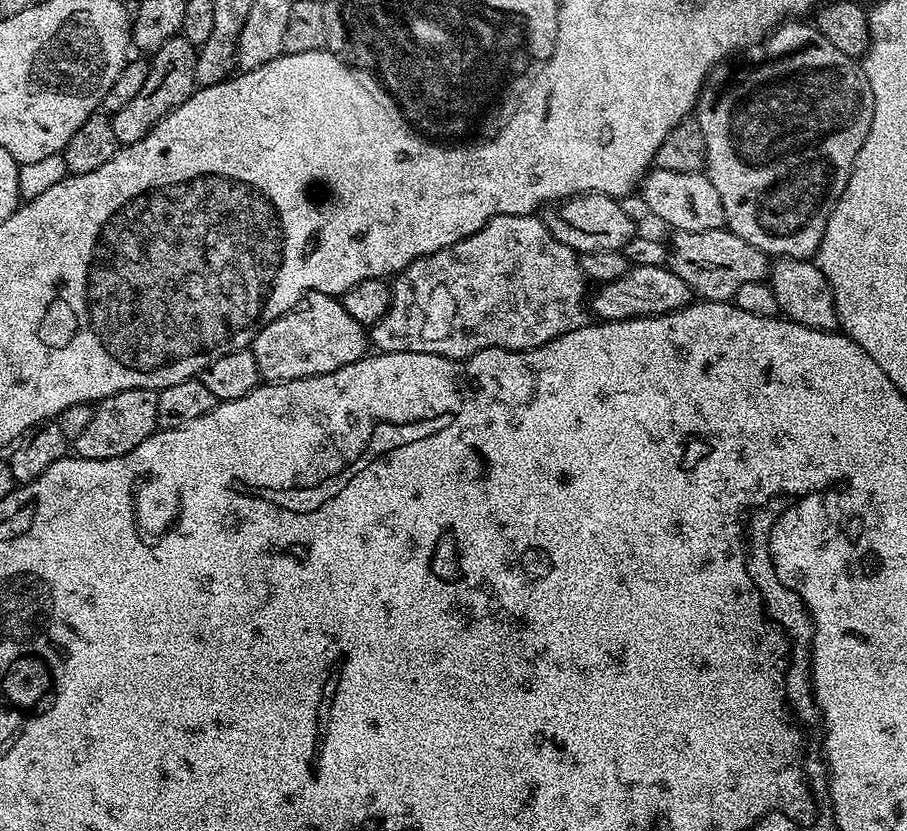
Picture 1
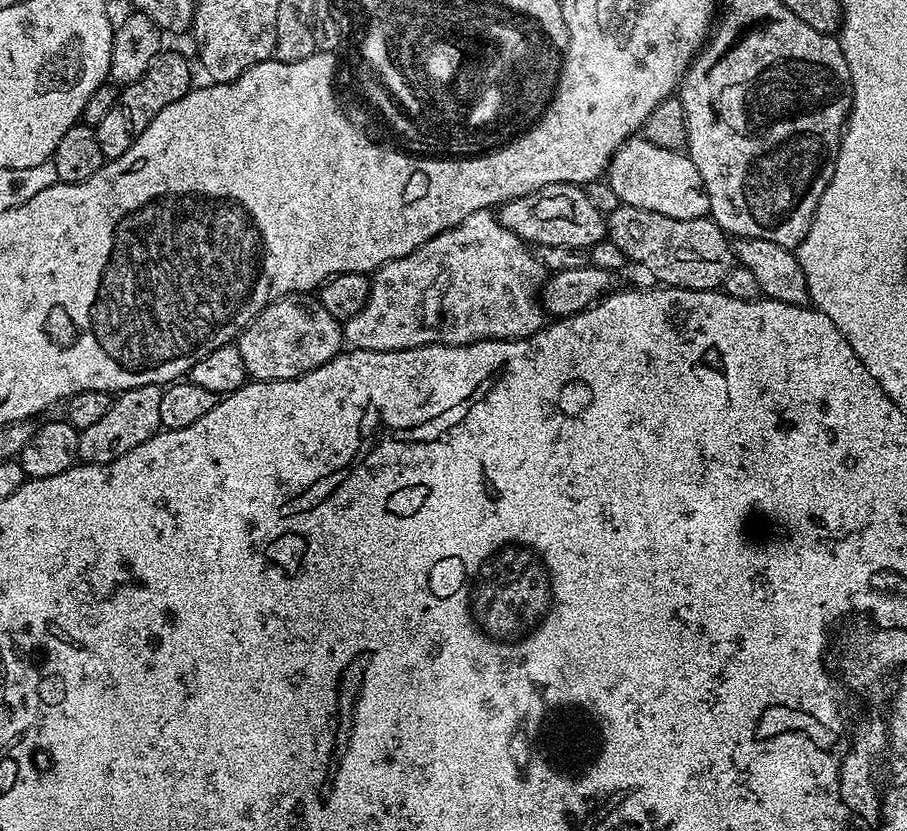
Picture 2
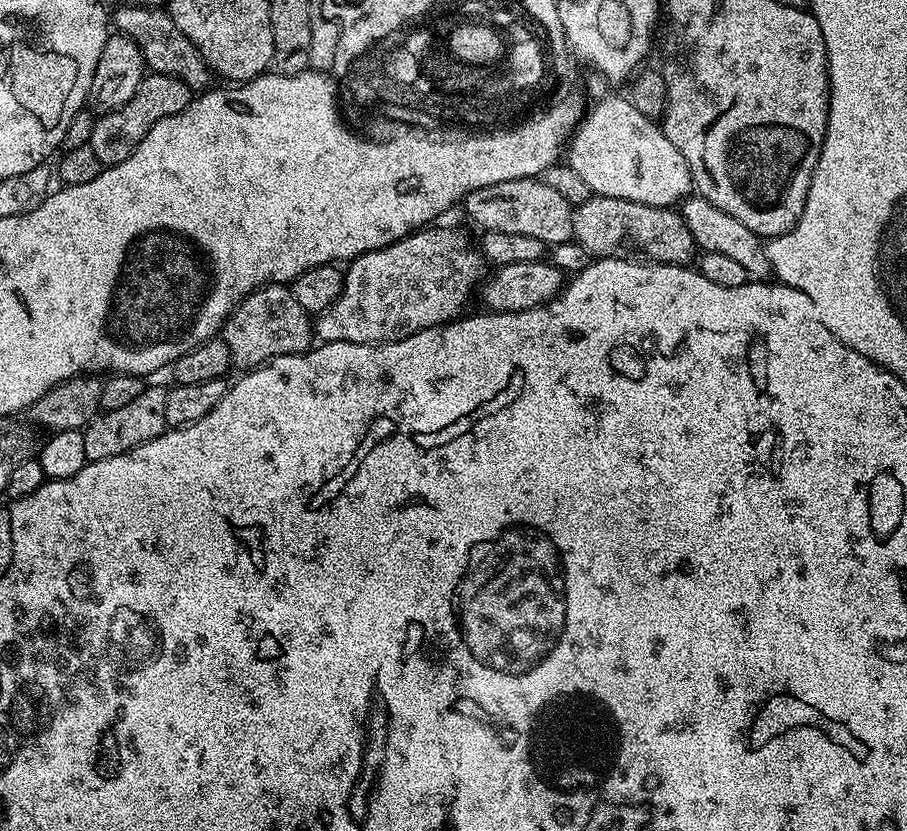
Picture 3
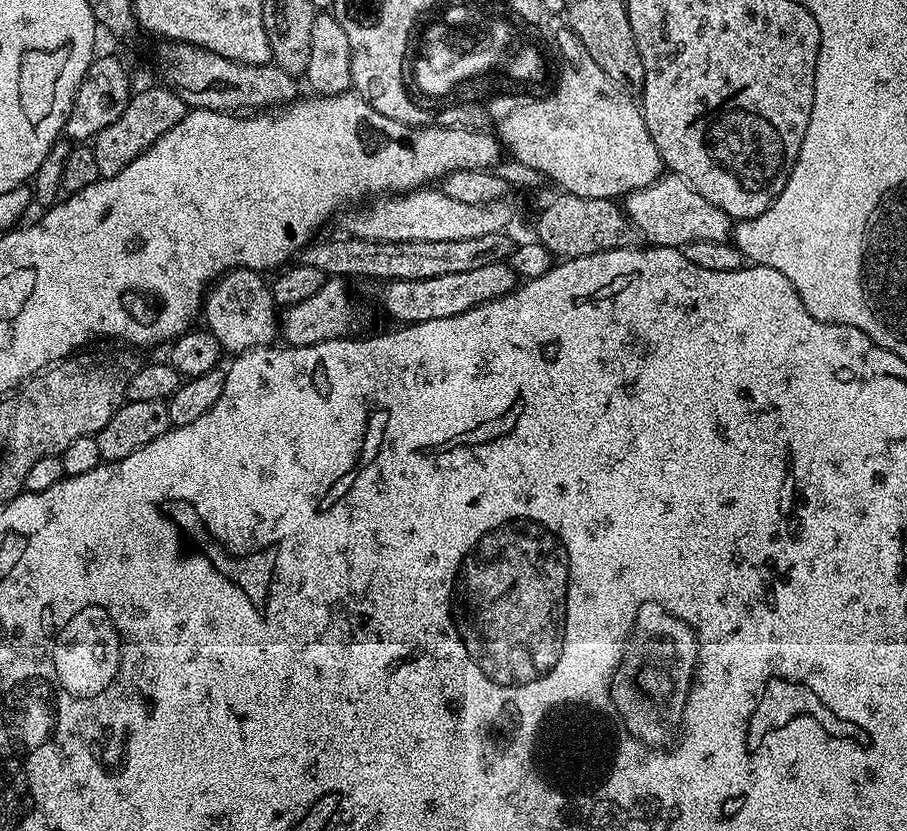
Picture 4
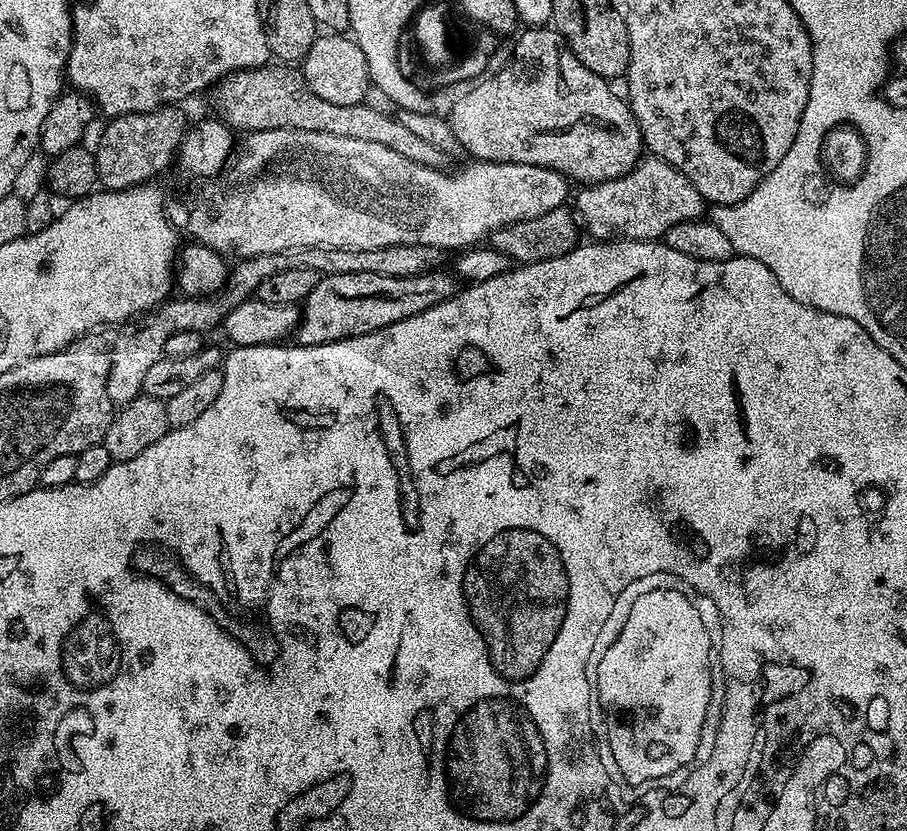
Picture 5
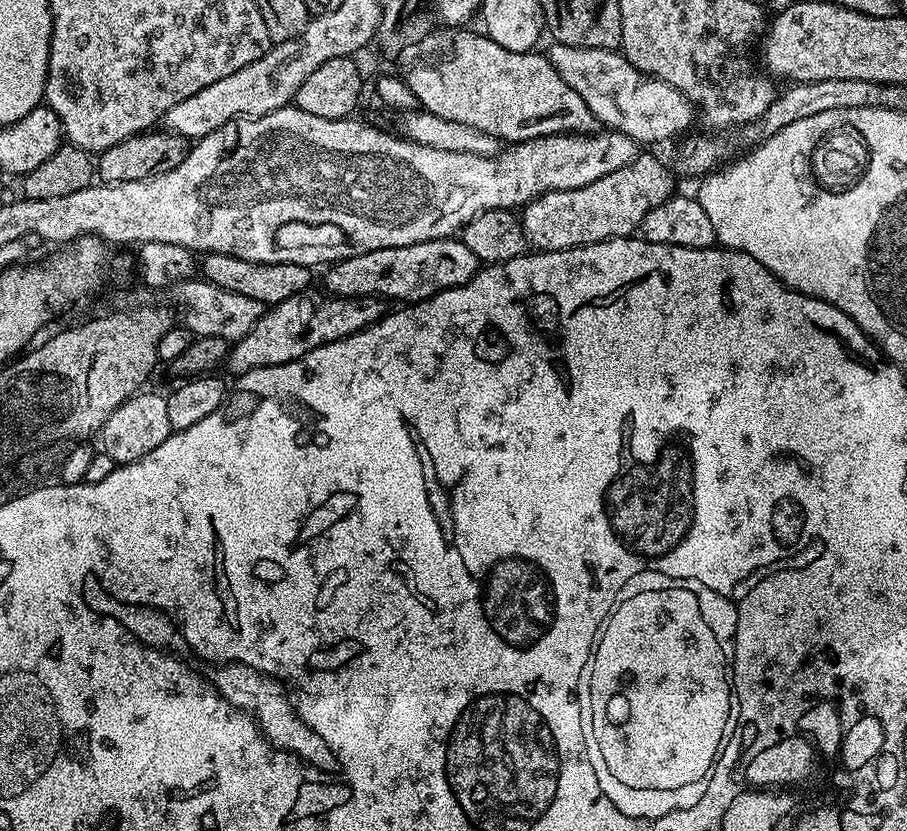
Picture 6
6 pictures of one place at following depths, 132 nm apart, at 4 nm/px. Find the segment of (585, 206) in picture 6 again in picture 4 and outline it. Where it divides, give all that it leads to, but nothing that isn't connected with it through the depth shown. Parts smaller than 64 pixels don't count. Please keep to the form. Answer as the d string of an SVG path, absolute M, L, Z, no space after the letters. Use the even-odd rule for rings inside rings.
M675 174L661 175L650 186L629 192L626 215L631 227L645 236L647 243L661 248L683 249L690 242L722 242L734 232L734 221L718 206L706 202L689 180Z

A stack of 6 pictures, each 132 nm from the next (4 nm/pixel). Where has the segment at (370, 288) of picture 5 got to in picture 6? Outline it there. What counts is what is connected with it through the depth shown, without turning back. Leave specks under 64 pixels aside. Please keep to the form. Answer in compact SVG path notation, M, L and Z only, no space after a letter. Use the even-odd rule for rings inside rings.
M320 290L299 292L294 294L294 298L286 298L286 302L271 305L260 315L258 322L250 326L250 334L229 347L226 368L232 371L233 377L237 377L246 374L251 368L294 362L318 346L338 342L368 328L385 312L385 301L379 296L334 296Z

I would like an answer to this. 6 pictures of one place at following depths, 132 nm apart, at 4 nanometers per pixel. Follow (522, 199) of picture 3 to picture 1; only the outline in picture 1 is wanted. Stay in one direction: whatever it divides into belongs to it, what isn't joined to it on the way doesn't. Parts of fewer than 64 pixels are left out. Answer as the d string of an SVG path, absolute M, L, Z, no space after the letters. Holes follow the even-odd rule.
M585 192L578 196L570 196L557 208L560 208L557 212L552 206L543 209L544 224L552 231L554 238L558 238L558 242L570 246L578 254L594 250L619 252L638 232L638 224L622 210L619 199L601 192Z

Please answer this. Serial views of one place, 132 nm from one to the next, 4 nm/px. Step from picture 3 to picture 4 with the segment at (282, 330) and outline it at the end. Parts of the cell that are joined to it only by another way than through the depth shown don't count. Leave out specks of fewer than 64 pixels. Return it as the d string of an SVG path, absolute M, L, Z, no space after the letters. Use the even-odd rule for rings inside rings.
M234 268L231 272L224 273L215 284L212 285L207 293L202 309L202 320L205 320L207 331L218 338L221 349L225 353L239 354L248 352L251 348L262 348L273 343L272 340L278 336L278 316L276 320L276 311L278 305L272 297L272 289L269 281L259 272L251 272L248 268Z

